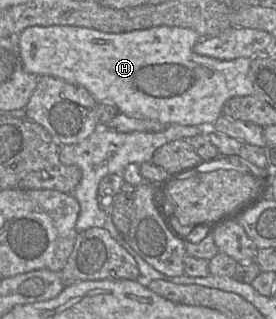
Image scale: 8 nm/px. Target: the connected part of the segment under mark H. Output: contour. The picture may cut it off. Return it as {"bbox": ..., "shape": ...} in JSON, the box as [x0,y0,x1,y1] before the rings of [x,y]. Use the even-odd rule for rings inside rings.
{"bbox":[18,25,253,128],"shape":[[[54,25],[49,27],[32,26],[23,30],[18,36],[21,59],[26,72],[37,76],[50,75],[66,82],[84,87],[98,103],[110,103],[117,107],[120,113],[131,118],[150,119],[164,125],[179,124],[213,128],[214,122],[221,116],[224,103],[233,97],[245,97],[253,94],[253,84],[249,79],[250,58],[237,58],[233,60],[219,60],[202,56],[194,52],[193,47],[200,40],[198,33],[191,28],[158,26],[143,30],[134,30],[123,33],[104,33],[95,29]]]}

